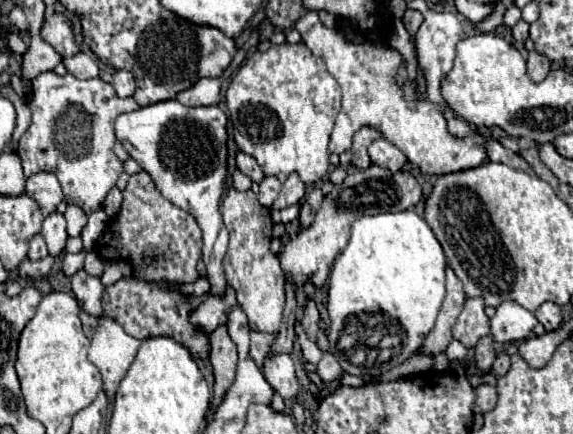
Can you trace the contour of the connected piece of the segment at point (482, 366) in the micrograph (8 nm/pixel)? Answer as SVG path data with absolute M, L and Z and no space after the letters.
M489 335L479 339L479 343L475 347L473 361L475 361L475 367L481 375L487 375L491 371L491 365L495 361L495 349L493 349L493 339Z

